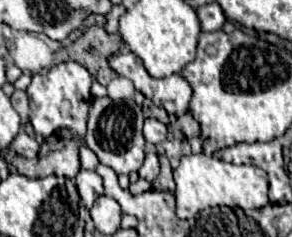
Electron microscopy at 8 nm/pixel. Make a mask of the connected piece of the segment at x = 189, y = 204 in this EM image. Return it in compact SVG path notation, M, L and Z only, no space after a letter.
M189 154L181 158L181 164L173 170L175 178L175 198L177 198L177 216L183 220L193 218L197 212L211 206L229 206L229 208L263 208L269 204L267 198L267 174L257 166L235 166L223 162L215 156Z

